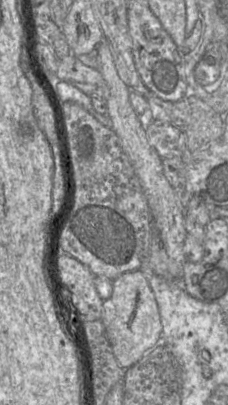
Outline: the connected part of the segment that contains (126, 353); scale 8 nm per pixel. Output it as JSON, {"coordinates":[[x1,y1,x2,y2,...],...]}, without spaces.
{"coordinates":[[140,270,123,273,112,281,112,287,111,296,103,300,101,321,117,362,123,369,128,369,162,341,162,324,154,293]]}

